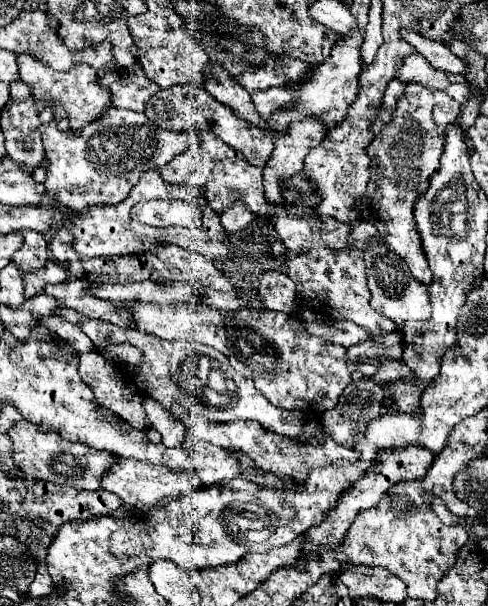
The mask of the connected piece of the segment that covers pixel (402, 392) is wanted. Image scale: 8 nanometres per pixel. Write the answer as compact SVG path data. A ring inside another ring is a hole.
M395 381L391 385L393 385L393 397L397 397L399 411L411 413L413 409L419 407L419 397L423 389L417 389L417 385L405 385L403 381Z

